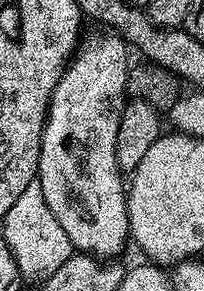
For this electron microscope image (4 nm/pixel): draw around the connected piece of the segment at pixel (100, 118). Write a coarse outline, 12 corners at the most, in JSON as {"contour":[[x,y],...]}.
{"contour":[[82,38],[37,179],[72,250],[129,245],[117,163],[129,45]]}

